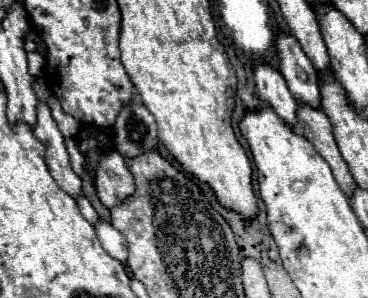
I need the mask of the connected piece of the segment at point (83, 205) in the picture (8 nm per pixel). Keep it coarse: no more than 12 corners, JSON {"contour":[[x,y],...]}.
{"contour":[[77,196],[75,202],[81,214],[93,224],[97,212],[85,196]]}

